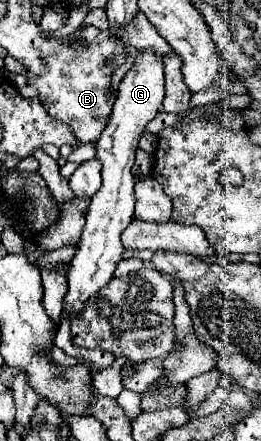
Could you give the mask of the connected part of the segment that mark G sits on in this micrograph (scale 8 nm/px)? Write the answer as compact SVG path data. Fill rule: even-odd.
M139 49L133 67L125 73L125 77L119 83L117 101L113 105L109 125L105 127L101 139L95 143L97 159L103 165L103 185L97 191L97 195L91 199L87 211L87 225L81 235L79 251L71 261L71 269L67 275L69 291L65 295L63 309L69 311L71 315L75 311L81 311L89 295L97 293L101 287L105 287L105 283L109 283L117 263L123 259L125 247L121 243L121 233L127 227L127 223L133 219L133 211L135 211L135 193L133 193L135 181L131 167L135 161L137 143L145 133L149 121L161 111L163 97L165 97L163 57L153 49Z

